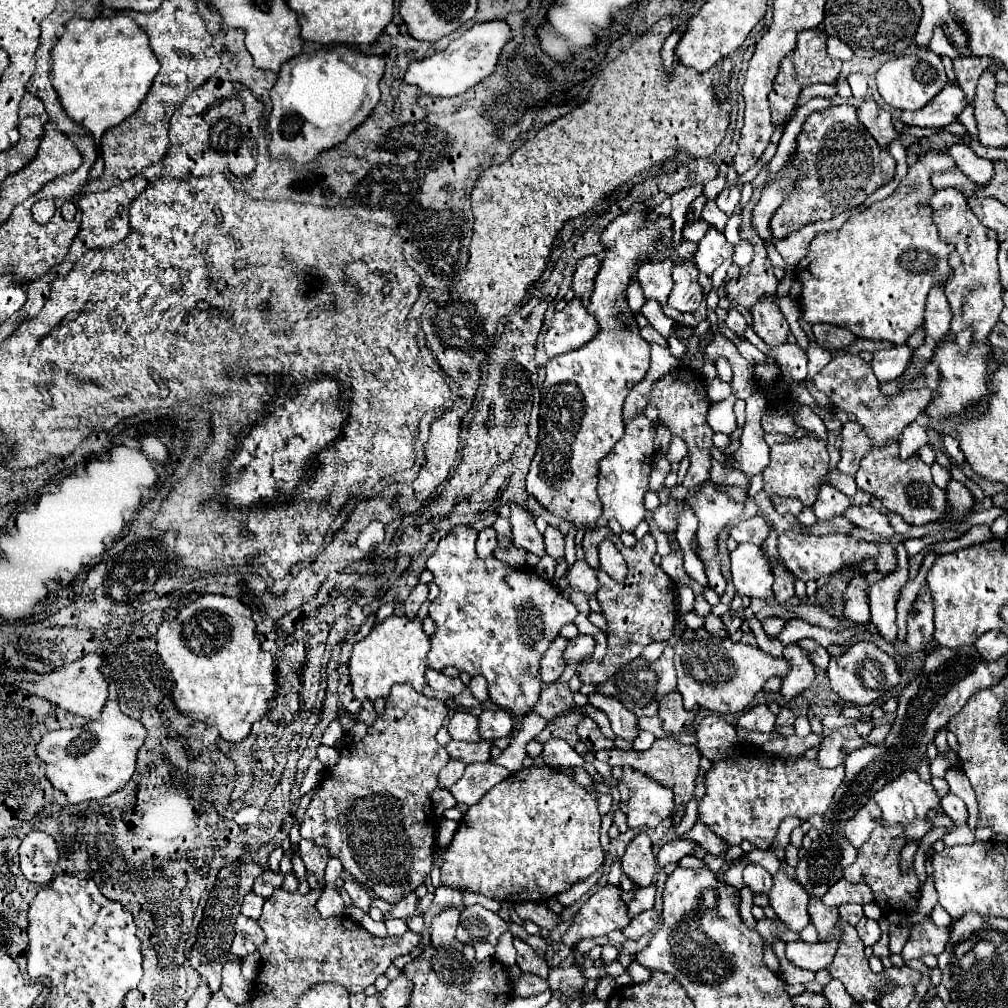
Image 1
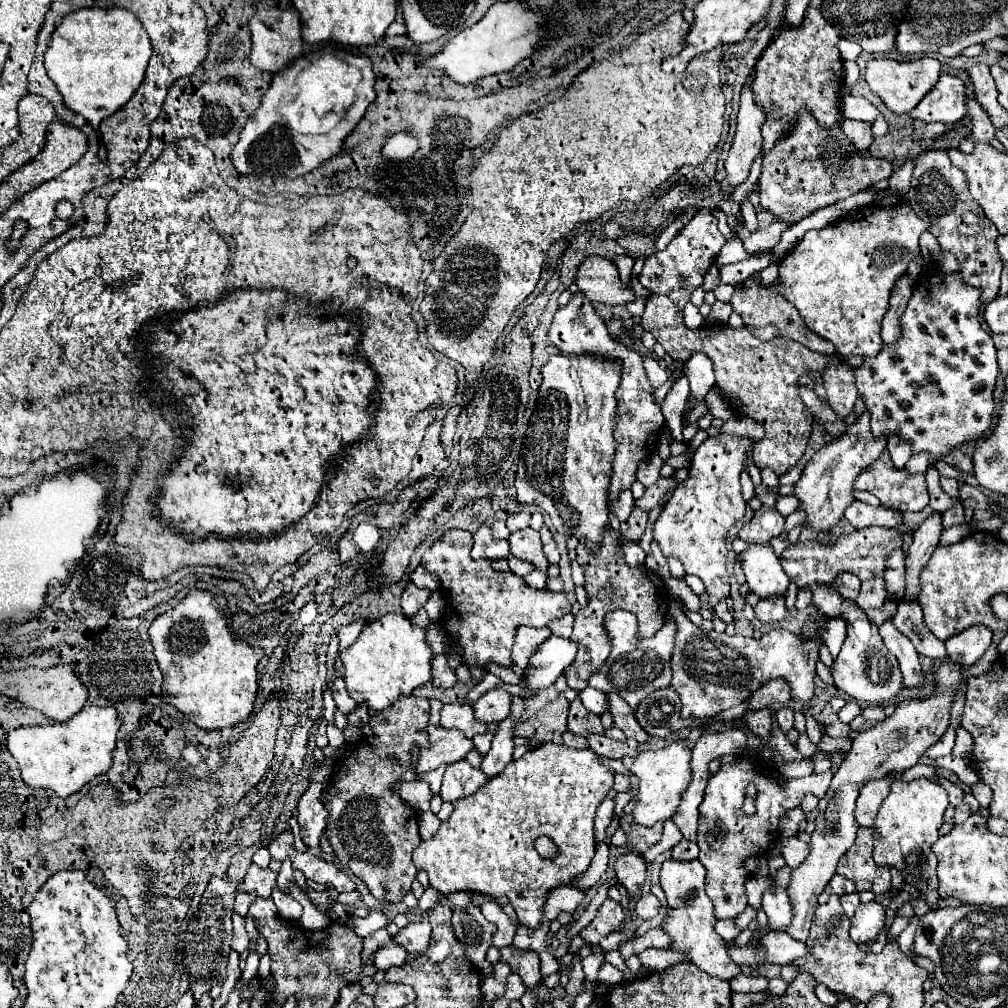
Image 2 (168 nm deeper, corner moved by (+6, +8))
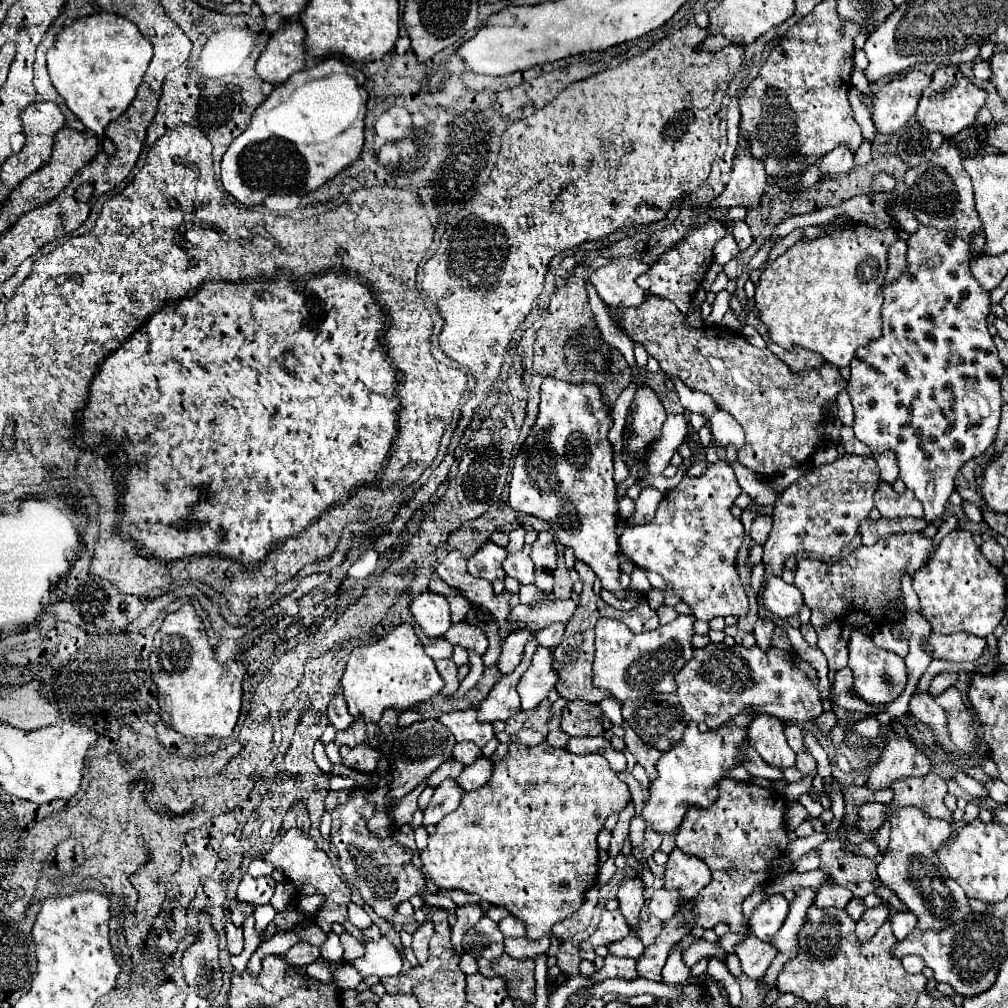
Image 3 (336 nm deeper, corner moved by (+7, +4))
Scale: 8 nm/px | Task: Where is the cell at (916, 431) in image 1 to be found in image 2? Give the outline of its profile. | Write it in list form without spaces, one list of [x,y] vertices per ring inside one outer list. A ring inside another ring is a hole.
[[[889,435],[887,439],[889,439],[887,451],[889,451],[891,459],[893,459],[893,465],[897,469],[903,469],[905,463],[909,461],[909,457],[911,457],[911,443],[907,439],[899,437],[899,435]]]

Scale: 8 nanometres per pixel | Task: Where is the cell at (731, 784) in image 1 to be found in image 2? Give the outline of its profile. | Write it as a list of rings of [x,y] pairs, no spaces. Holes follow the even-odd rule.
[[[737,757],[733,763],[721,765],[721,769],[711,775],[707,787],[705,787],[705,797],[699,807],[701,819],[699,819],[699,829],[697,829],[697,845],[699,845],[699,861],[707,869],[707,895],[711,897],[715,905],[715,917],[717,919],[729,919],[737,917],[745,907],[745,889],[743,883],[749,879],[749,873],[743,867],[743,861],[751,855],[765,855],[771,847],[773,833],[777,829],[779,817],[801,805],[805,795],[815,795],[821,797],[829,783],[833,773],[819,773],[819,775],[809,775],[805,779],[775,779],[769,773],[763,773],[763,761],[761,759],[751,759],[751,757]],[[753,783],[757,787],[757,799],[755,807],[757,813],[747,817],[741,813],[741,791]]]

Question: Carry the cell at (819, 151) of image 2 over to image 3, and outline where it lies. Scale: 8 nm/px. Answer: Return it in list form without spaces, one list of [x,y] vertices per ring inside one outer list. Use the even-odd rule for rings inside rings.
[[[880,173],[874,177],[874,183],[872,183],[872,191],[878,191],[878,193],[892,193],[894,191],[894,177],[886,175],[886,173]]]

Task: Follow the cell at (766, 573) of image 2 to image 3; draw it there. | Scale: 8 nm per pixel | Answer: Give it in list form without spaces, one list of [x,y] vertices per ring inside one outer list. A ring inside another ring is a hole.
[[[772,577],[768,581],[768,587],[762,595],[762,601],[764,601],[764,607],[770,609],[780,619],[794,617],[804,607],[802,593],[794,585],[788,585],[782,577]]]

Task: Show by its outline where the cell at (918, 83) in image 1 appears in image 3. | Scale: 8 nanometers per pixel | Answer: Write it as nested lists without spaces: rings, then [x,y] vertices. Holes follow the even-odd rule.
[[[918,69],[908,71],[900,79],[894,79],[872,97],[874,123],[878,133],[892,135],[900,131],[916,113],[922,91],[928,87],[930,77]]]

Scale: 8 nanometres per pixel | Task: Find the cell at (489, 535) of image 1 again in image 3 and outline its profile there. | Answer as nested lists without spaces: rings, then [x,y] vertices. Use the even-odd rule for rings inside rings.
[[[486,541],[480,551],[476,551],[470,559],[468,559],[468,571],[474,577],[482,577],[488,581],[494,579],[504,579],[504,569],[502,569],[502,561],[506,559],[506,549]]]

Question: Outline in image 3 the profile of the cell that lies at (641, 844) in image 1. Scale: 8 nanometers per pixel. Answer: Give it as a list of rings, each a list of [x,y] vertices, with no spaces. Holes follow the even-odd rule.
[[[624,879],[624,883],[618,889],[618,901],[620,901],[620,913],[626,917],[630,929],[634,931],[640,921],[640,909],[644,905],[644,885],[640,879]]]

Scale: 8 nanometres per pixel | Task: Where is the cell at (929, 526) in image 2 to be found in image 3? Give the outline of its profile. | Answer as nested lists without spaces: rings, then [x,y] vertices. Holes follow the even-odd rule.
[[[920,225],[910,237],[908,237],[908,251],[906,251],[906,259],[908,265],[902,271],[902,275],[892,281],[886,283],[882,287],[882,295],[884,295],[884,303],[882,303],[882,335],[878,339],[874,339],[872,343],[868,343],[866,347],[858,347],[856,355],[850,363],[852,369],[852,377],[848,381],[848,395],[852,399],[852,407],[854,407],[854,435],[858,441],[862,441],[864,445],[868,445],[872,449],[874,455],[880,455],[884,451],[892,451],[898,459],[898,467],[900,467],[900,479],[906,483],[906,487],[914,493],[914,497],[922,503],[924,507],[924,519],[930,521],[940,521],[942,513],[944,513],[944,505],[948,503],[948,497],[954,491],[954,479],[956,473],[962,469],[962,465],[974,457],[984,455],[984,451],[994,443],[996,439],[996,431],[998,431],[998,423],[1000,423],[1000,405],[1002,405],[1002,395],[1000,395],[1000,377],[1004,375],[1004,365],[1000,367],[1000,357],[998,357],[998,349],[992,341],[992,335],[988,331],[988,315],[990,315],[990,293],[972,277],[970,273],[970,247],[966,241],[958,239],[956,233],[952,229],[940,231],[936,227],[928,227],[928,225]]]

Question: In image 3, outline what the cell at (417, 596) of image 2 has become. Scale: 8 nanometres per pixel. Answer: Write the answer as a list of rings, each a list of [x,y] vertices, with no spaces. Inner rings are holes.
[[[422,593],[418,599],[412,601],[410,611],[416,619],[416,623],[424,629],[428,637],[442,637],[450,623],[450,607],[444,595],[436,593]]]

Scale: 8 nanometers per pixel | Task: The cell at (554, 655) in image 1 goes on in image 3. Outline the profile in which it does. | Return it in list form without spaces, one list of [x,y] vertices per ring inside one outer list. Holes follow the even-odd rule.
[[[520,629],[520,631],[512,631],[512,635],[508,635],[502,641],[502,653],[496,663],[500,673],[508,673],[516,669],[516,663],[520,663],[520,655],[524,651],[524,643],[530,639],[530,635],[532,633],[528,629]]]

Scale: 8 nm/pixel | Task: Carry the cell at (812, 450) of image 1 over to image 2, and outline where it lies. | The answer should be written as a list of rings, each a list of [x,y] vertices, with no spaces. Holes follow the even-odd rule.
[[[663,295],[647,299],[641,319],[641,327],[649,329],[657,343],[663,345],[665,353],[675,361],[685,363],[697,351],[711,357],[717,385],[725,389],[733,411],[765,425],[765,437],[753,445],[753,459],[759,469],[769,467],[781,477],[803,457],[813,431],[813,417],[799,399],[799,375],[809,369],[821,371],[829,363],[829,357],[809,351],[807,347],[801,347],[801,343],[785,337],[761,341],[749,327],[731,329],[729,325],[711,323],[693,331],[683,323],[683,313],[679,313],[677,307],[673,307],[673,301]]]

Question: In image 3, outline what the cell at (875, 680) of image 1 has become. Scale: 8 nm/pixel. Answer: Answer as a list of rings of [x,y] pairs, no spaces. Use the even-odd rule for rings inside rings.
[[[854,631],[852,633],[852,639],[848,643],[848,649],[850,649],[850,669],[854,673],[854,689],[856,693],[866,701],[866,703],[892,703],[906,687],[906,681],[908,681],[908,667],[904,663],[902,657],[890,653],[890,651],[884,651],[884,649],[878,649],[874,645],[874,641],[866,635],[862,635],[860,631]]]

